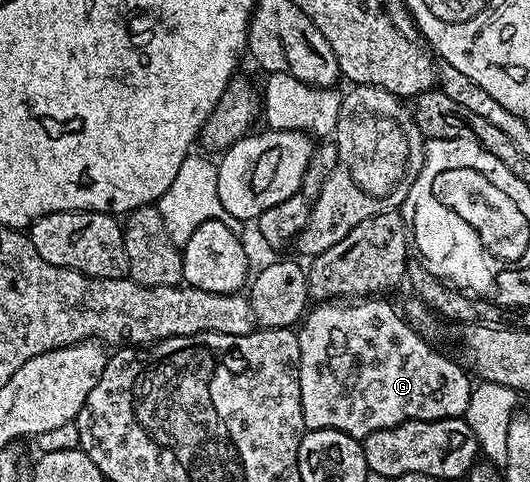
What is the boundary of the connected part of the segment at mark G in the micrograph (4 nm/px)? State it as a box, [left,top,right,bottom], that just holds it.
[297,299,474,440]

